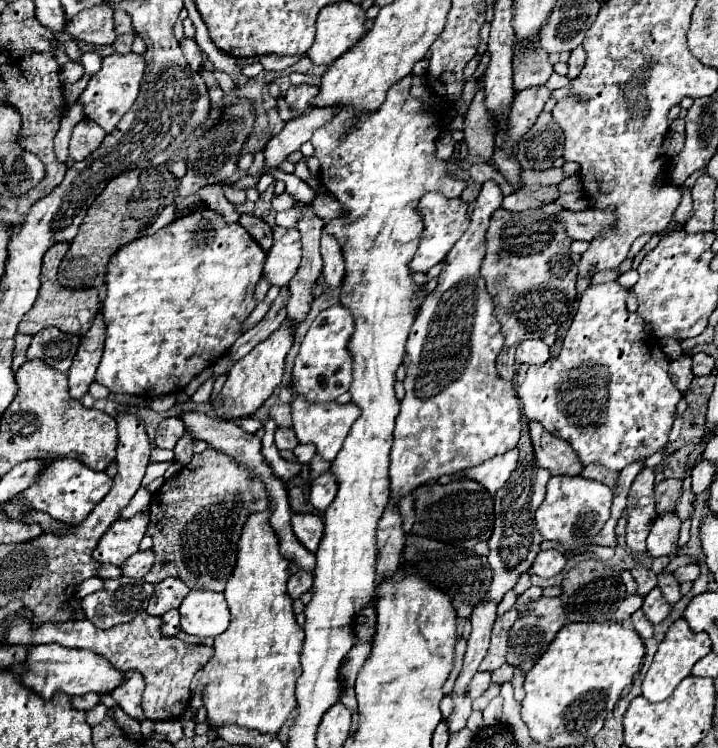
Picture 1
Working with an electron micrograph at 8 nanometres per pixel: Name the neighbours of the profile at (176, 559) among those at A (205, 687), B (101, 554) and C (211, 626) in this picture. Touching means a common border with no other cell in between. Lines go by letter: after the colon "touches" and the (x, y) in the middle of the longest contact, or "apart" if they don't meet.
A: touches (237, 545)
B: touches (148, 521)
C: touches (206, 589)

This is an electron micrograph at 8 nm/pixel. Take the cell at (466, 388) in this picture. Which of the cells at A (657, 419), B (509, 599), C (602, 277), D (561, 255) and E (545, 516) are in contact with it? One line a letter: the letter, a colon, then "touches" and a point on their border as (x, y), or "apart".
A: touches (519, 401)
B: apart
C: apart
D: touches (492, 300)
E: apart

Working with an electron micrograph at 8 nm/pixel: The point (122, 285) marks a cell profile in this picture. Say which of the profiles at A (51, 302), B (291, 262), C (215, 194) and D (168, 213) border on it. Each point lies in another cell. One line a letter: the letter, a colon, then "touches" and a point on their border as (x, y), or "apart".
A: touches (99, 302)
B: touches (264, 263)
C: touches (220, 213)
D: touches (160, 228)

